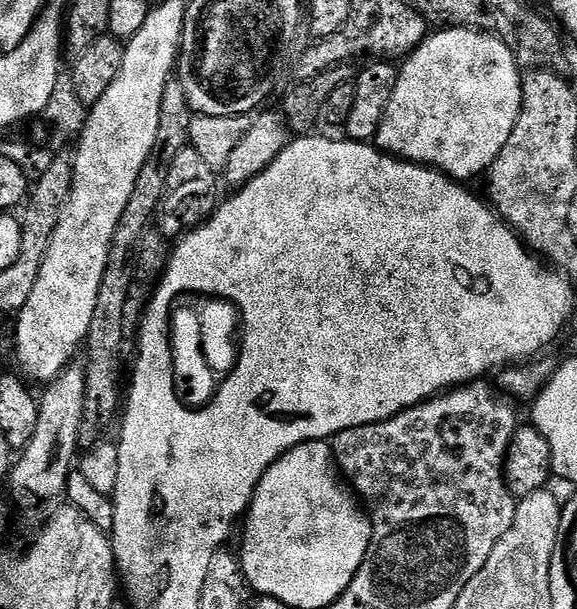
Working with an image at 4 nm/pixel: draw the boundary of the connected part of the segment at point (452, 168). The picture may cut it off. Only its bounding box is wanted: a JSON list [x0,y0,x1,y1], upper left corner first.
[376,27,522,181]

